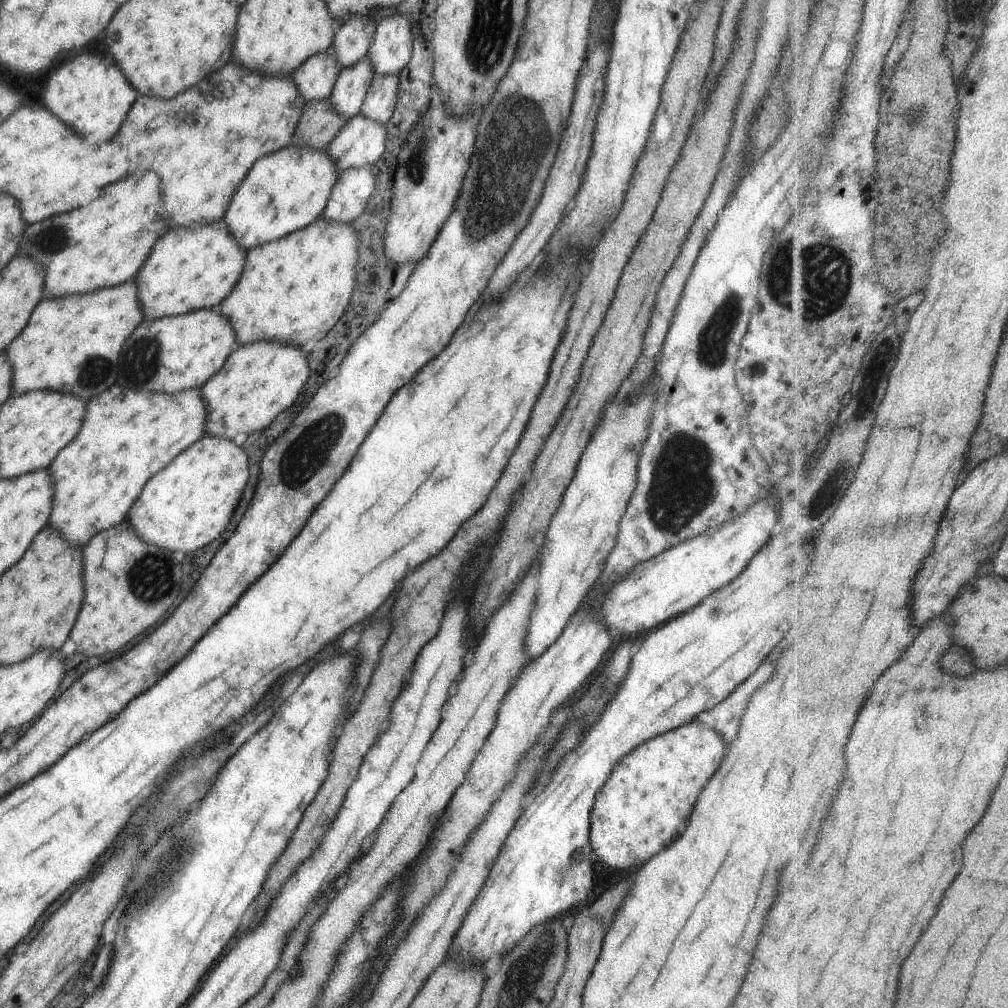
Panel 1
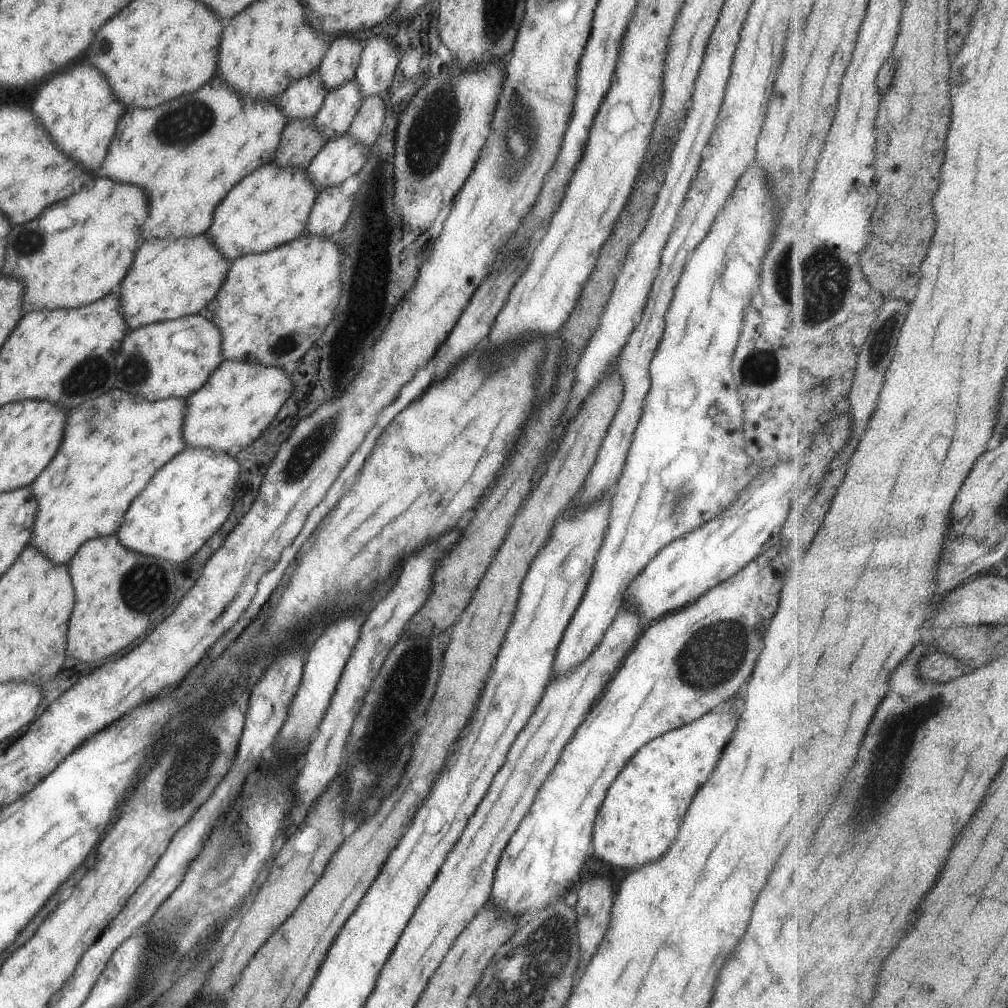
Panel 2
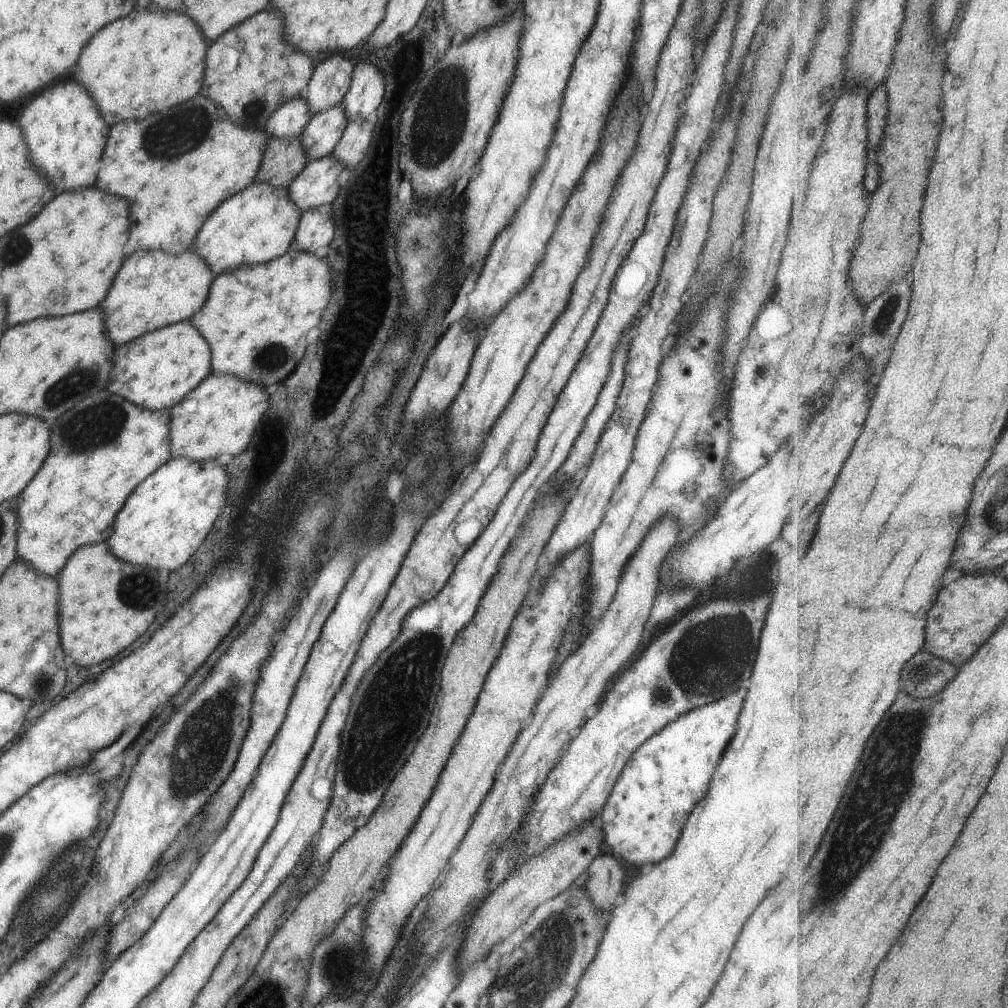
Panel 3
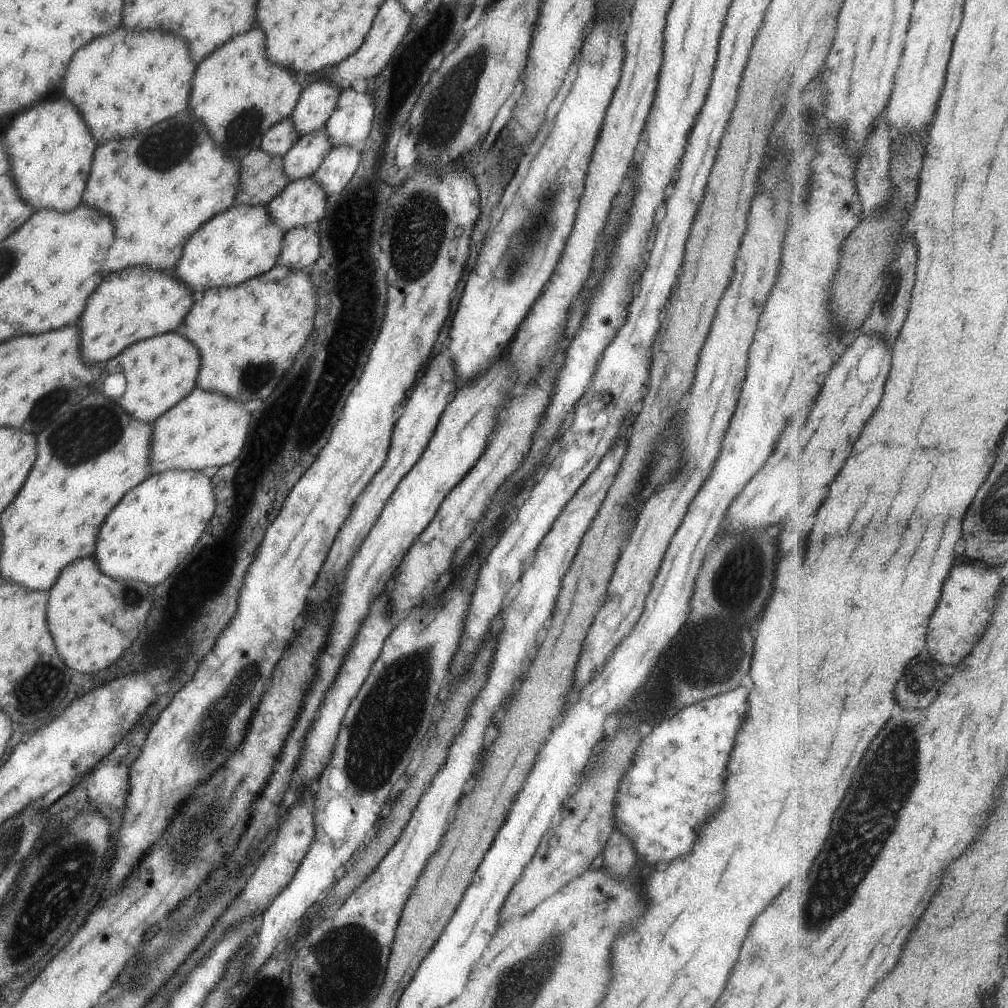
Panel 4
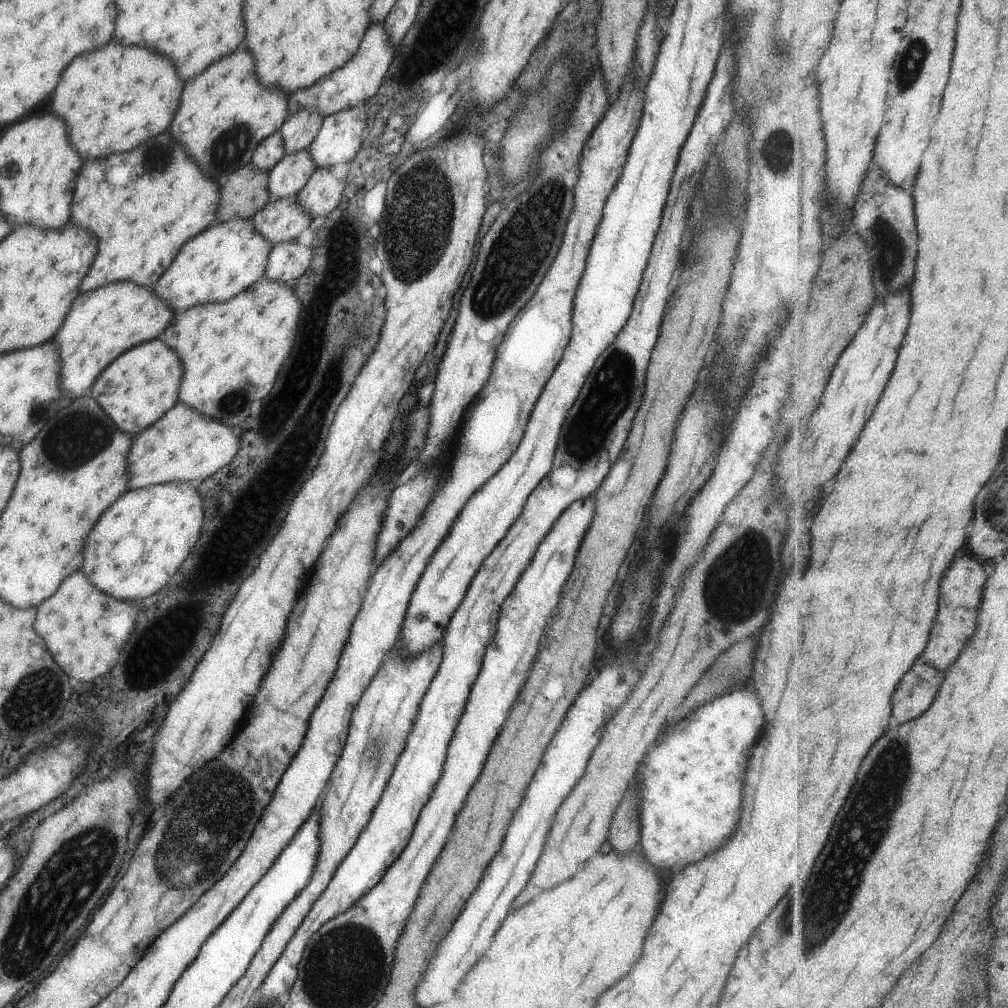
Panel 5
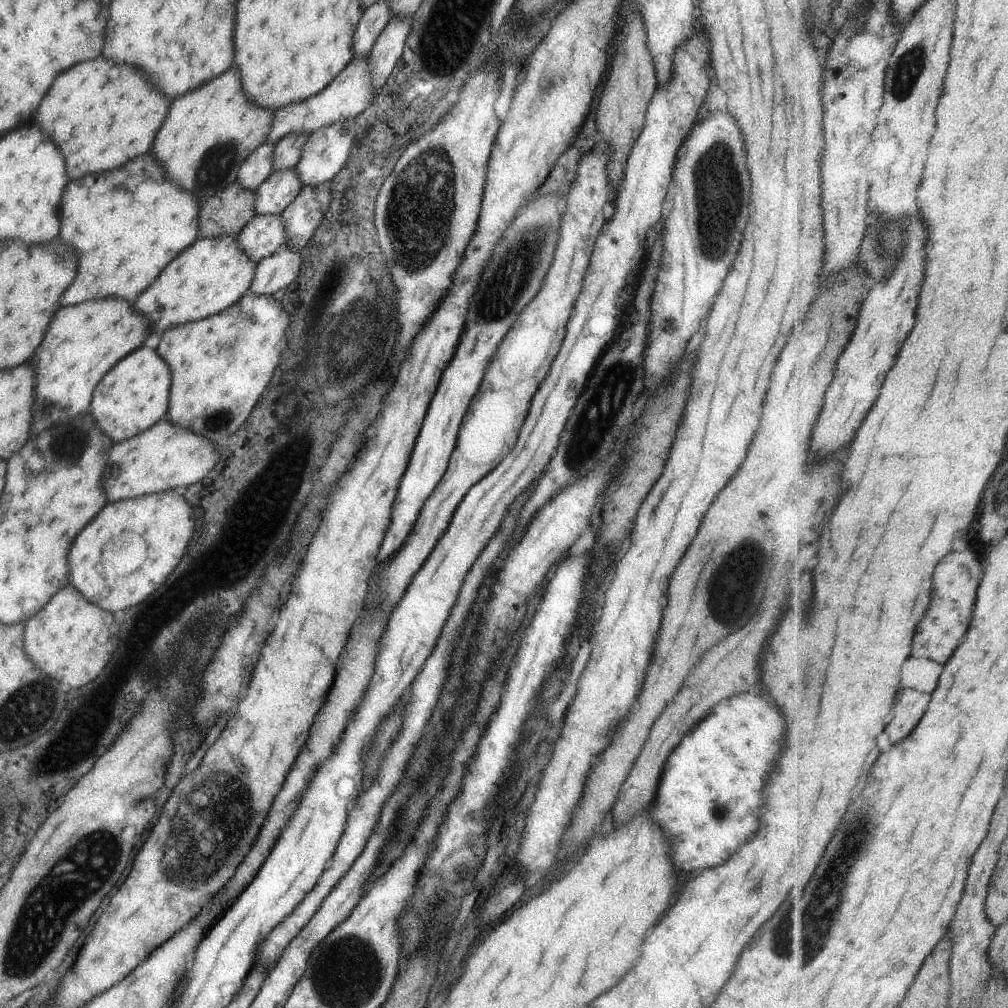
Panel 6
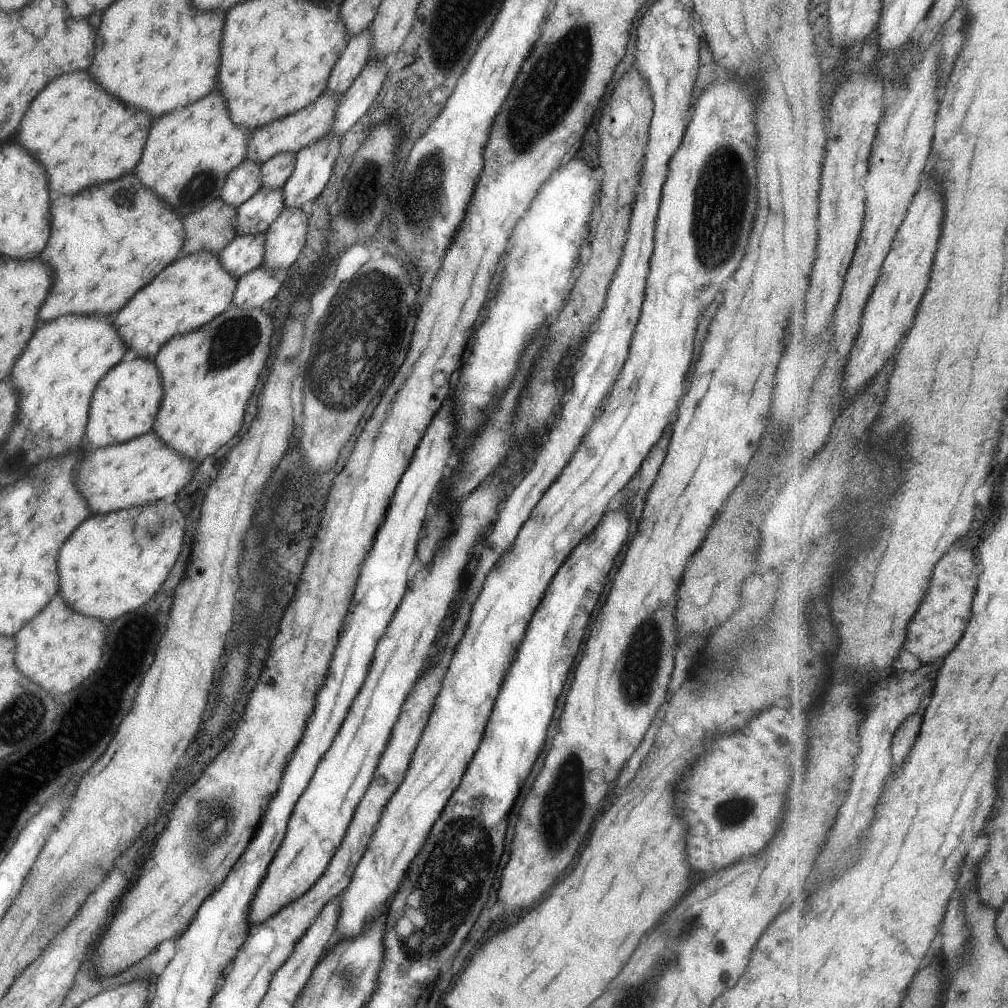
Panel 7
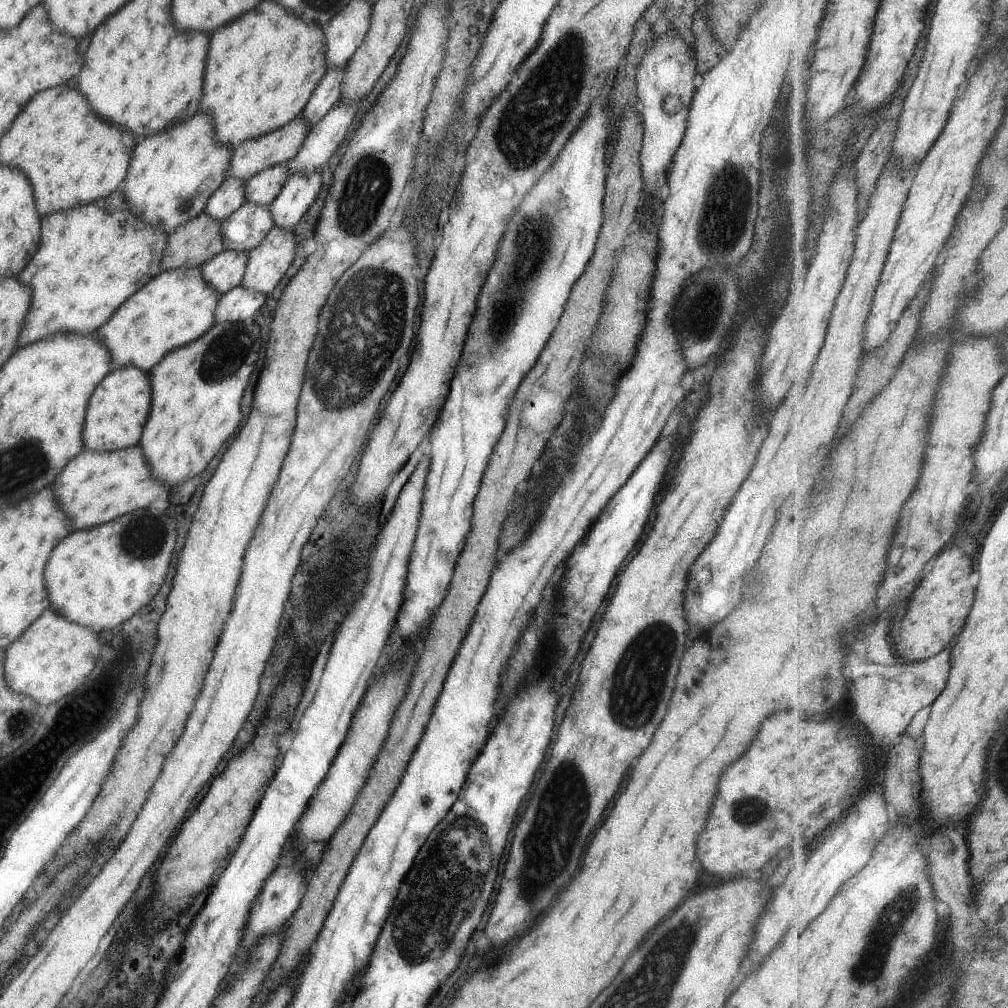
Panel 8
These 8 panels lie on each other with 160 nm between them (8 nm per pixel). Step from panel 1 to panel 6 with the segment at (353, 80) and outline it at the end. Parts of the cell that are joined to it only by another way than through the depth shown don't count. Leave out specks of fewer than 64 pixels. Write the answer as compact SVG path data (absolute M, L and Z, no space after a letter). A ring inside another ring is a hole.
M294 168L273 171L272 174L255 189L253 200L254 216L280 214L300 192L302 188Z

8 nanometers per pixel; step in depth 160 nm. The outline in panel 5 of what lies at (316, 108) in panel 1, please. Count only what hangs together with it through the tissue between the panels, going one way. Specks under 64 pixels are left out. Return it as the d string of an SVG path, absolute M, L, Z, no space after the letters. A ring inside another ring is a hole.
M249 162L241 168L236 168L223 184L220 185L220 197L216 208L216 218L213 222L220 223L235 219L250 219L269 200L268 172L260 171L253 163Z

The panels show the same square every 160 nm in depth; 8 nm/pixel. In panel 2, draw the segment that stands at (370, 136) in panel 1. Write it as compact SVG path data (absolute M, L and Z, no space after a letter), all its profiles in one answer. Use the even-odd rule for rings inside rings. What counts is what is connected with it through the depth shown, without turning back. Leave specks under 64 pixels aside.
M347 131L328 140L305 169L316 192L340 185L345 178L359 172L367 160L367 152L368 148L352 139Z

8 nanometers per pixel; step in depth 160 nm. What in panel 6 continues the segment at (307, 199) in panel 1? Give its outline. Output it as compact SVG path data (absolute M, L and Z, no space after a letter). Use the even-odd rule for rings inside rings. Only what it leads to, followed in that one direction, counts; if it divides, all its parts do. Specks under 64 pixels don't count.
M235 236L200 238L185 248L156 276L132 302L132 307L148 318L151 332L163 332L174 324L215 314L239 300L248 290L256 263L239 250Z

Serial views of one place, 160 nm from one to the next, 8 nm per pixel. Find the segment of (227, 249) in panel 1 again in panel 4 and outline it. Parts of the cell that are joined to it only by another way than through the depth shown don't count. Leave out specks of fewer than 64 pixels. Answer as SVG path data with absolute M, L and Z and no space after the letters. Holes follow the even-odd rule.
M145 266L125 267L107 274L89 295L79 322L75 322L79 324L82 361L91 366L102 366L134 342L175 330L195 300L190 290L173 274L173 268L156 271Z

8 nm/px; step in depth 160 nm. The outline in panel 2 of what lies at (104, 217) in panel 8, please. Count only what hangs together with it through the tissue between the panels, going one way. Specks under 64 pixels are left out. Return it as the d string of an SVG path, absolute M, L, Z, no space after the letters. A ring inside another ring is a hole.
M215 76L197 88L197 92L177 96L155 108L125 108L119 117L103 164L95 177L105 177L113 182L135 182L143 188L149 204L147 220L139 228L139 236L143 240L163 236L180 239L205 233L215 207L227 192L252 170L272 162L281 131L287 122L278 107L278 97L245 100L221 84L223 80Z

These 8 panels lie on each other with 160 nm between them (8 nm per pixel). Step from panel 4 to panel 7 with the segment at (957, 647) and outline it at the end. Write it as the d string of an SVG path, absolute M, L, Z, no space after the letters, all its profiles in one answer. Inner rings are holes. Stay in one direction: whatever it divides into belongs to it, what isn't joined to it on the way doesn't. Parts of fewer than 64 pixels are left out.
M951 550L935 568L935 576L931 580L931 588L927 592L927 600L923 600L923 608L919 608L919 616L911 620L909 636L905 648L913 652L923 664L935 663L935 660L945 659L947 654L959 644L969 626L973 614L973 598L977 592L975 560L971 552Z

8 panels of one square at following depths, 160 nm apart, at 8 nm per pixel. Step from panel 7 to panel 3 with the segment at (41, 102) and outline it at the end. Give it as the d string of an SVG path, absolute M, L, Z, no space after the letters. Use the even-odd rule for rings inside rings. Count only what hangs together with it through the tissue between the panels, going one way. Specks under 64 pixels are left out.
M131 10L127 16L105 24L93 34L93 38L83 46L79 54L73 78L88 92L99 108L103 120L111 126L115 122L129 120L135 116L143 118L153 110L159 112L195 96L201 88L205 52L207 52L207 42L203 40L199 28L191 20L187 20L187 16L179 12Z

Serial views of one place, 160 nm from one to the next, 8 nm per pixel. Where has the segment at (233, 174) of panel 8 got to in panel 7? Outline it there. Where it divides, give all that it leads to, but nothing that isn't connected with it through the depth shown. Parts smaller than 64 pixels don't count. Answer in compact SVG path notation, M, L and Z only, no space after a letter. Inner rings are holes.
M321 93L315 100L300 108L297 112L282 116L259 128L255 128L246 146L245 159L252 160L259 165L281 151L291 151L295 154L306 144L312 143L323 135L327 135L330 132L339 98L340 96L337 95Z

